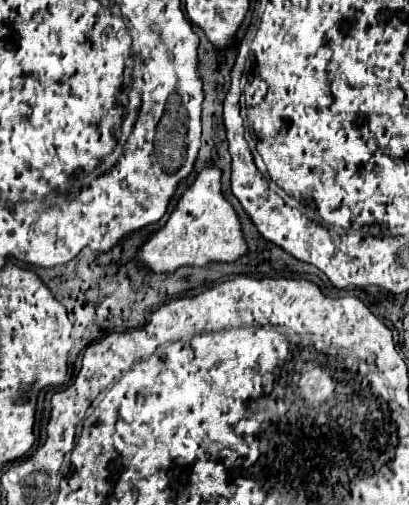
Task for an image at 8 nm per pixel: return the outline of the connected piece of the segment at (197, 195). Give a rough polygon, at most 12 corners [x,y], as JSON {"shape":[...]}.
{"shape":[[205,167],[137,259],[155,273],[231,263],[241,221]]}

